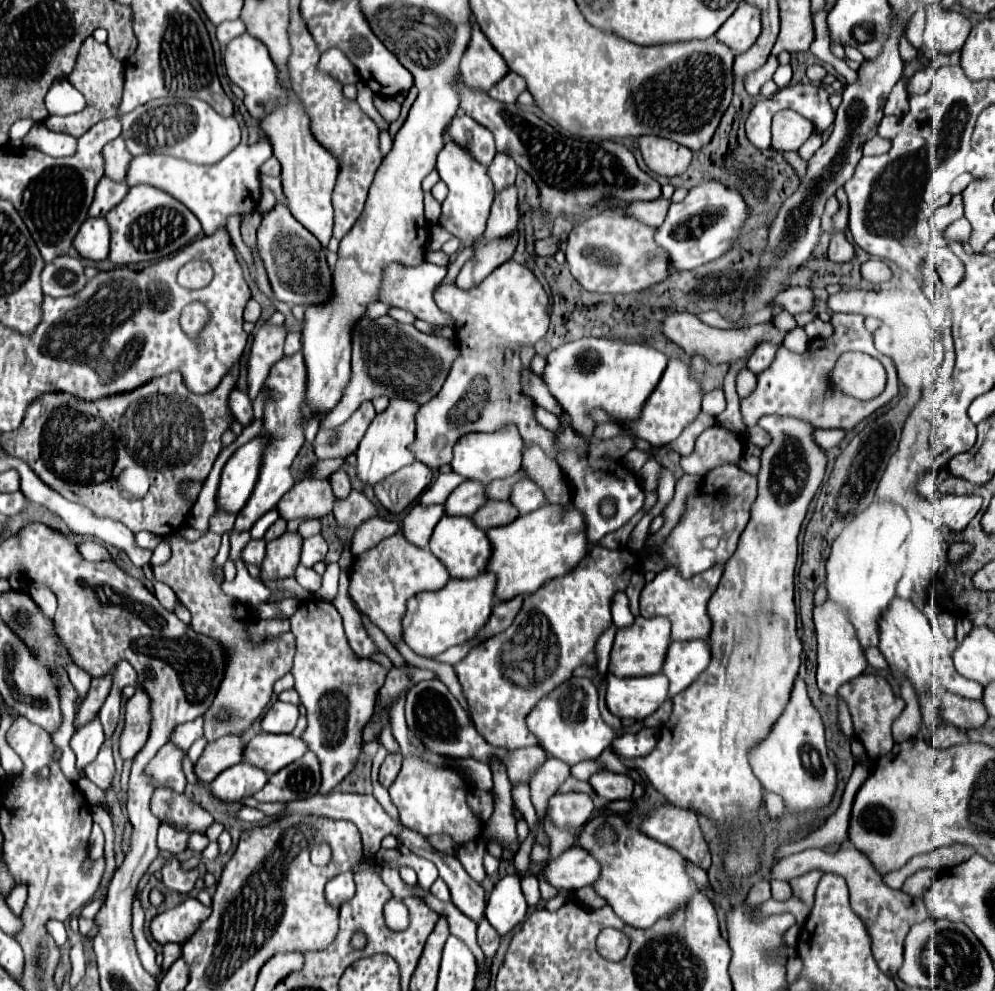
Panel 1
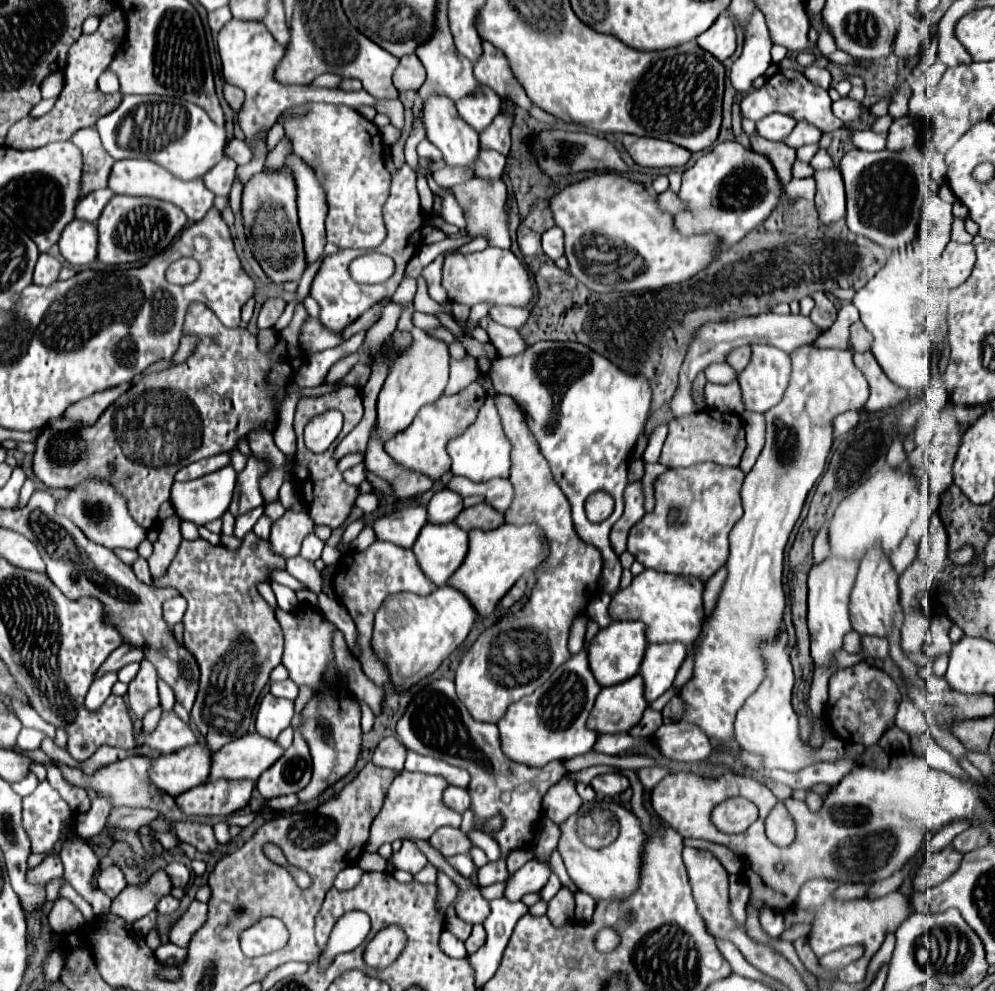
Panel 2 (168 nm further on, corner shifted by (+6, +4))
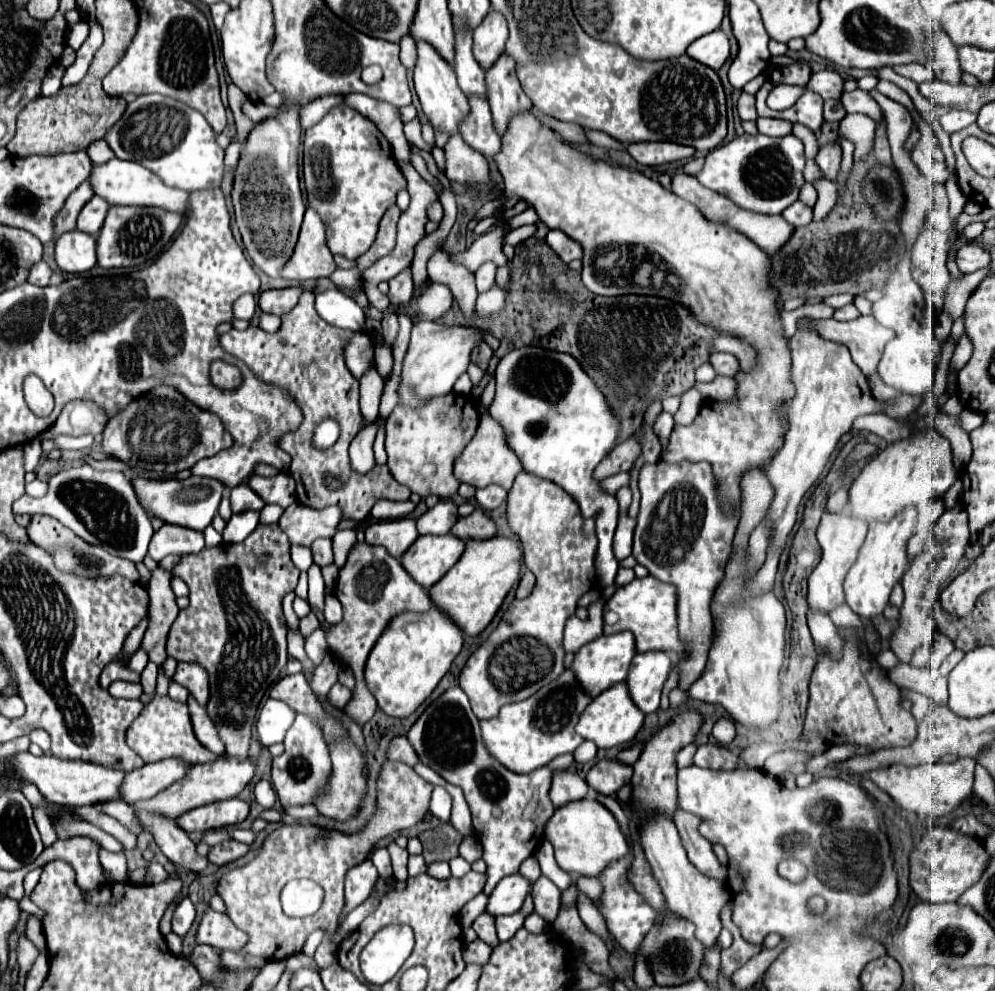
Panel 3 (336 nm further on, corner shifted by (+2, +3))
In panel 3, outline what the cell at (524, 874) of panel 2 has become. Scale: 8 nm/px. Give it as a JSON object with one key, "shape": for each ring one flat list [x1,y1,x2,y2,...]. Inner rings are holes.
{"shape":[[513,874,509,878,503,878,495,890,489,894,489,902,485,906,485,912,491,916,503,916,503,914,515,914,521,910,525,896,531,890,531,882,525,880,521,874]]}

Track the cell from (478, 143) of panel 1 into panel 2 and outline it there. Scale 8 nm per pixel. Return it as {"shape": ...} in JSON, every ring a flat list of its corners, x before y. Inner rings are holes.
{"shape":[[485,89,485,97,465,97,465,101,457,101,457,111,467,125,481,133,501,111,501,99,491,89]]}

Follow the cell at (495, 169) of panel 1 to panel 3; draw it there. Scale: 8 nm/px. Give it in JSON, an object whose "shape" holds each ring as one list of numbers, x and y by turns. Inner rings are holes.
{"shape":[[505,52,493,62,491,68,485,70,485,86,495,130,499,134,507,130,507,122,513,114,519,110,529,110,533,106,517,80,515,60]]}

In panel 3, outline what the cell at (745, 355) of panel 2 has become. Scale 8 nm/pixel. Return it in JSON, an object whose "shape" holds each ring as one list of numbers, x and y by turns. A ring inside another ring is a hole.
{"shape":[[715,352,715,354,711,354,709,362,715,368,715,372,721,374,721,376,735,376,737,370,739,370,739,360,733,354]]}

